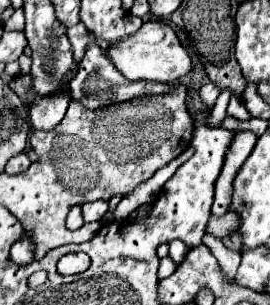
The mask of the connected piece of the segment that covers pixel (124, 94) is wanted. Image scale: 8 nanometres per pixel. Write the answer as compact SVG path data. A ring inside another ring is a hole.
M90 33L90 47L86 49L86 55L82 57L80 65L78 65L78 73L76 77L70 81L70 91L74 99L80 99L88 109L98 109L98 107L106 107L112 103L122 103L134 97L142 97L142 95L156 95L156 93L170 93L174 91L174 87L178 87L180 83L154 83L154 81L130 81L126 79L116 67L114 63L110 63L110 59L106 59L104 49L98 45L94 33Z

